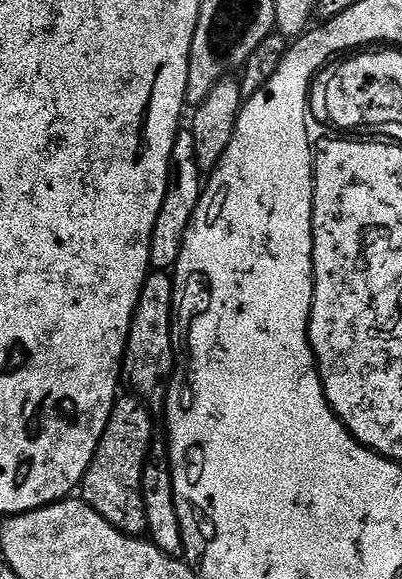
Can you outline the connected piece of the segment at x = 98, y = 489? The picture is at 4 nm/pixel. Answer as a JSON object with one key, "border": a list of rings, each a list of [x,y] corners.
{"border":[[[124,395],[114,403],[107,428],[84,474],[79,494],[92,510],[107,520],[107,524],[124,534],[141,536],[149,528],[143,500],[142,472],[145,471],[145,462],[150,454],[155,427],[150,409],[138,397],[129,396]]]}

